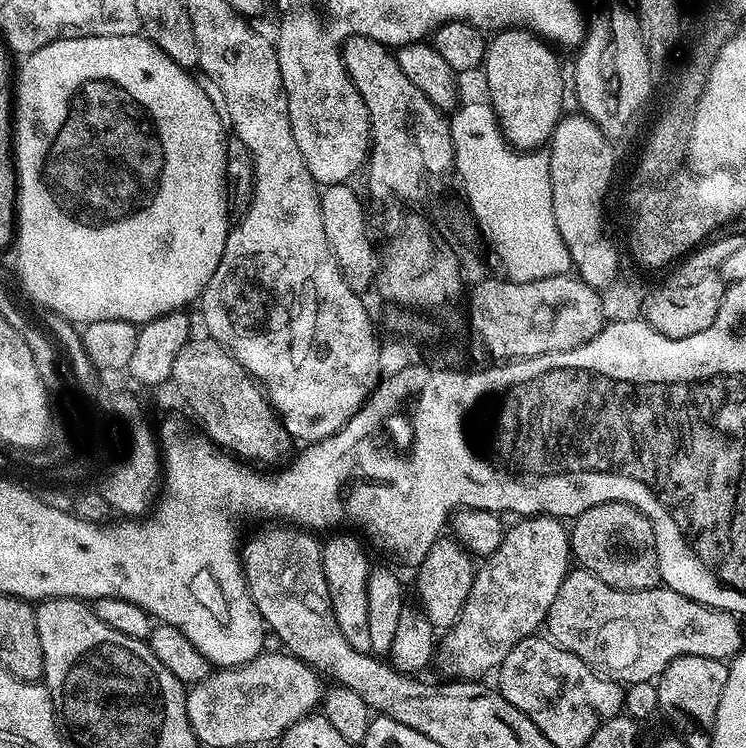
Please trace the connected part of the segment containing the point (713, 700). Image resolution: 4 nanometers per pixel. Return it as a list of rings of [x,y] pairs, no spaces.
[[[679,656],[666,666],[666,670],[655,681],[659,711],[669,712],[676,724],[685,724],[688,728],[711,729],[716,720],[718,702],[722,690],[726,690],[728,664],[714,658],[701,656]]]

